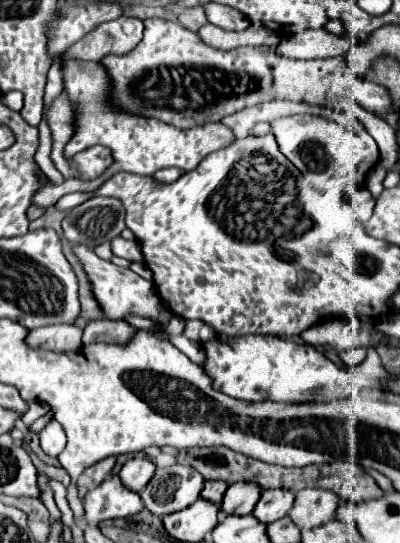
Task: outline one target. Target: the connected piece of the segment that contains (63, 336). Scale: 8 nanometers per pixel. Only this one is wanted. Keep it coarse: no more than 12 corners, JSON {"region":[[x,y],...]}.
{"region":[[47,325],[29,331],[27,345],[77,351],[83,329]]}

